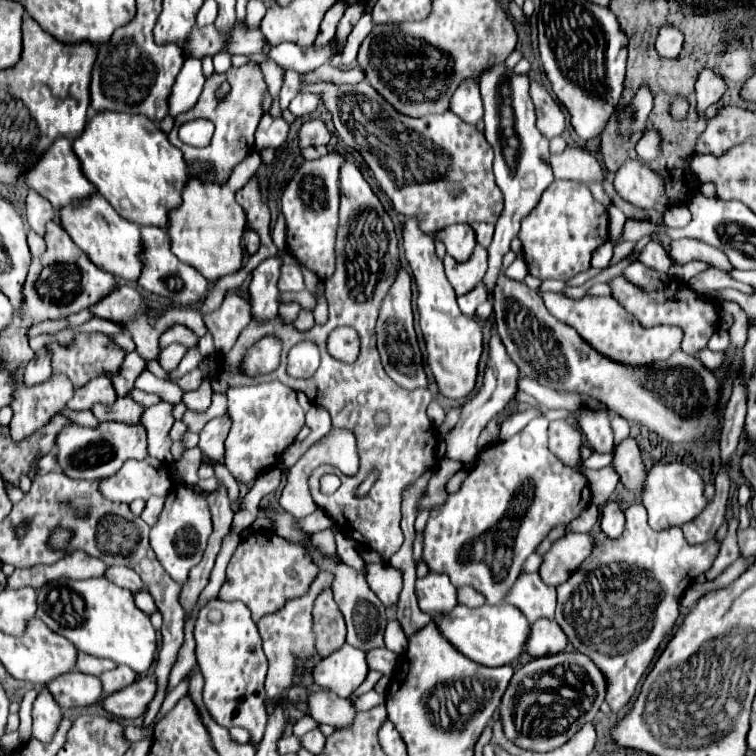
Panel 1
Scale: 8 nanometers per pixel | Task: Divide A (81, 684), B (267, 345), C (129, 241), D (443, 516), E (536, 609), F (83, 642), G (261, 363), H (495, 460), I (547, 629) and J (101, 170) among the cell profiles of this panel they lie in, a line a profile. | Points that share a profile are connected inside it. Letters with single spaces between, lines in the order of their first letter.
A
B G
C
D H
E
F
I
J

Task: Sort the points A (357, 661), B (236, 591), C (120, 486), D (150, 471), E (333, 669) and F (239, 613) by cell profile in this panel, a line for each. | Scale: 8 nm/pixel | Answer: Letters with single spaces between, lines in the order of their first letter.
A E
B
C D
F

